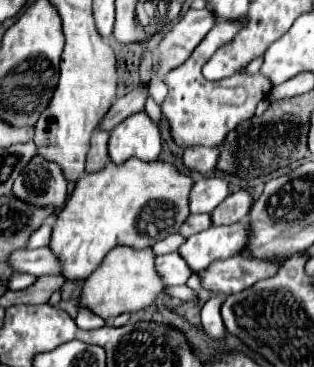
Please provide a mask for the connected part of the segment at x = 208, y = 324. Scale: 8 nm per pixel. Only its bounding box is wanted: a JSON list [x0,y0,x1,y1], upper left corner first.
[201,294,225,342]

